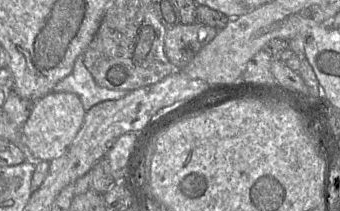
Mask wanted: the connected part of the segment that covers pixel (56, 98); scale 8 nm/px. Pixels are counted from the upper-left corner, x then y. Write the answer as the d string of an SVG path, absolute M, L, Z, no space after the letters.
M52 91L37 100L22 127L22 143L27 148L28 158L50 162L60 157L80 130L85 114L80 98L73 93Z

